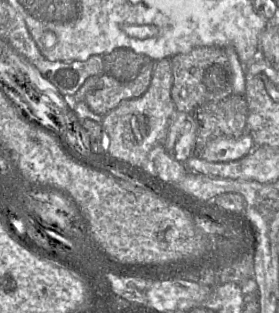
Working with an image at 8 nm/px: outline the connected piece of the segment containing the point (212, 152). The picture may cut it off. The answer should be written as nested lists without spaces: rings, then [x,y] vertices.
[[[245,132],[238,138],[219,138],[212,141],[201,157],[213,163],[237,161],[250,154],[255,147],[253,138]]]

